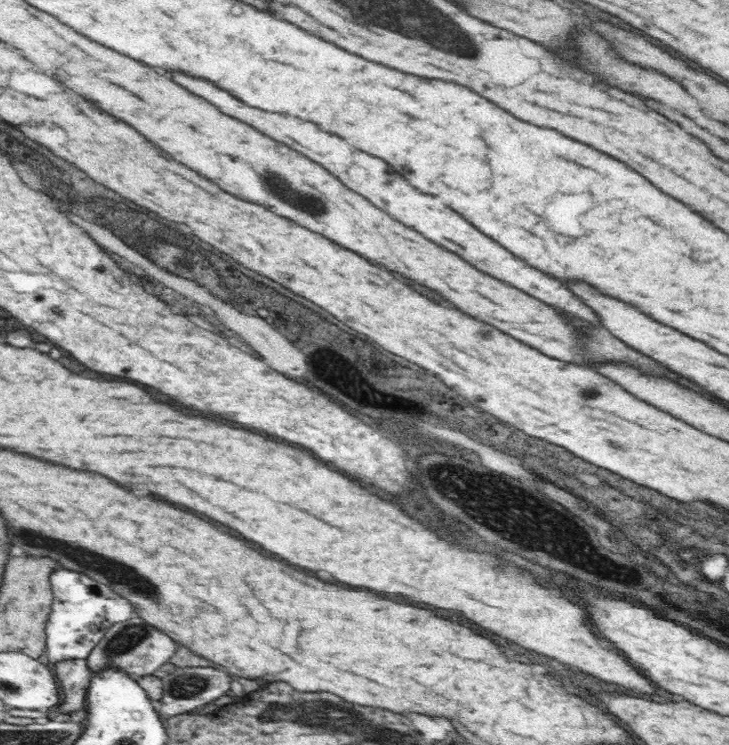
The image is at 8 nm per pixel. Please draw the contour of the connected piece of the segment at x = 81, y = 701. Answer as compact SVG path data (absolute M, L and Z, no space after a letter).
M86 659L63 660L52 664L52 671L64 694L62 704L58 704L59 712L69 714L85 706L91 677L87 666Z

